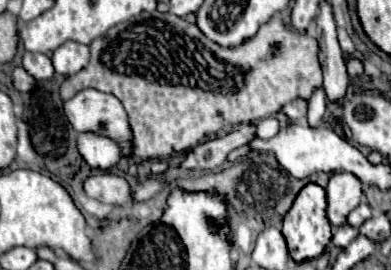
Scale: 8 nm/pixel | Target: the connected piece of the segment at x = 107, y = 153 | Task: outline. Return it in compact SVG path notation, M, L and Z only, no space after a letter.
M81 132L77 136L77 148L89 166L101 170L115 166L121 158L121 150L117 142L95 132Z

